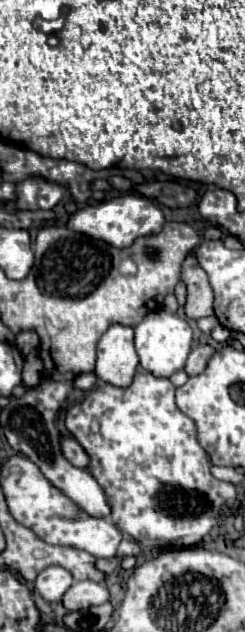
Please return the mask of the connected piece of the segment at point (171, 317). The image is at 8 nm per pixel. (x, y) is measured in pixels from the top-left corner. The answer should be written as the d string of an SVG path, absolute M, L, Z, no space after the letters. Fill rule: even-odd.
M163 309L149 313L137 327L135 327L135 349L141 361L141 367L157 377L171 377L175 371L185 367L187 355L193 343L193 329L187 321L177 317L175 313L167 313Z

